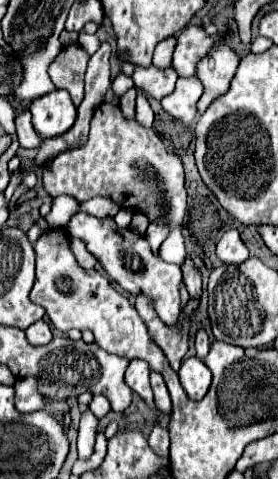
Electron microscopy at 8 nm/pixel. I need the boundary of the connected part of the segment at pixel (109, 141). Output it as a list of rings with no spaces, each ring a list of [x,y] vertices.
[[[101,104],[91,120],[91,132],[85,146],[67,150],[41,168],[41,182],[49,196],[69,194],[79,202],[107,196],[127,210],[141,210],[149,222],[181,226],[187,194],[183,186],[183,164],[169,154],[153,130],[141,130],[135,120],[125,120],[119,106]]]

